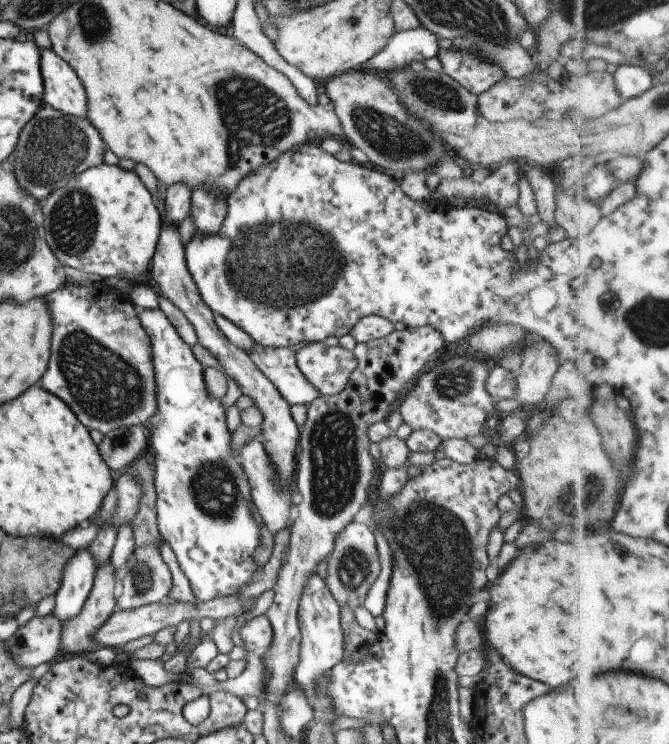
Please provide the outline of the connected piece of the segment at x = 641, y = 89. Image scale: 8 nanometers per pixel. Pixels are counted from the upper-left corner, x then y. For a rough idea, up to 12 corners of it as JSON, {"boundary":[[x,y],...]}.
{"boundary":[[637,65],[613,69],[625,100],[653,87],[651,74]]}

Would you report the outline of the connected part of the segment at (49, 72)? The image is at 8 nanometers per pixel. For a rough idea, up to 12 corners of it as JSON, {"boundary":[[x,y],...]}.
{"boundary":[[39,48],[43,105],[86,118],[85,91],[71,66]]}

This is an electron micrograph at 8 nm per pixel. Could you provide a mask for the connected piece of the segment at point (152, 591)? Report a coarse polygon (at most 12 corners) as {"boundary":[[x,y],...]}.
{"boundary":[[151,542],[132,550],[115,610],[166,597],[171,575]]}

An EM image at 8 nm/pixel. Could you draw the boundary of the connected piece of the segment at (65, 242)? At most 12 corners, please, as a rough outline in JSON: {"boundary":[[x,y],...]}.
{"boundary":[[105,163],[43,199],[62,266],[148,270],[161,232],[135,172]]}

